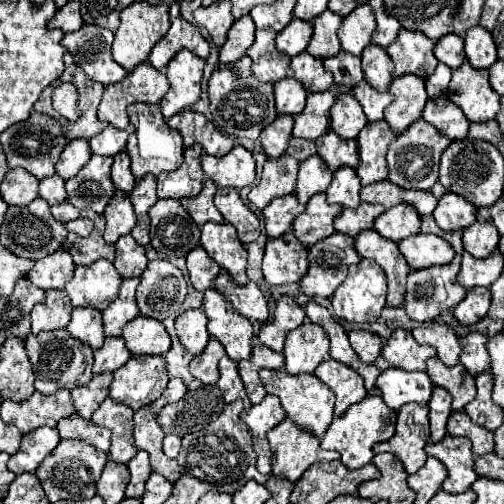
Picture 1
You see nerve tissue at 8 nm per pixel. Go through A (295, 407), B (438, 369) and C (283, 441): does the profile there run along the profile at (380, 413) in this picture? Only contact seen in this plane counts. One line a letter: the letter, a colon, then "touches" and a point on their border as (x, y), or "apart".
A: touches (328, 427)
B: apart
C: touches (329, 449)

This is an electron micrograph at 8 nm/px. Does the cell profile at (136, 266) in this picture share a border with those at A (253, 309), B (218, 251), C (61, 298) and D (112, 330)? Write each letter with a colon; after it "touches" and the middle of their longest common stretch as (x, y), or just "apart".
A: apart
B: apart
C: apart
D: touches (132, 277)

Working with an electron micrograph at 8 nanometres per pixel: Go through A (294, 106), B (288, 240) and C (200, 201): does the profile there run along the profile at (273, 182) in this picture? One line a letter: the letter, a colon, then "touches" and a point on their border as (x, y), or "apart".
A: apart
B: apart
C: apart

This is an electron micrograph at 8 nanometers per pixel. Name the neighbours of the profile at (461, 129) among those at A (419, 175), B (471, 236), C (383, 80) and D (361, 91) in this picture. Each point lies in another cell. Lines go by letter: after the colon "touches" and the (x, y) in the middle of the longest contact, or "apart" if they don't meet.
A: touches (437, 129)
B: apart
C: apart
D: apart

